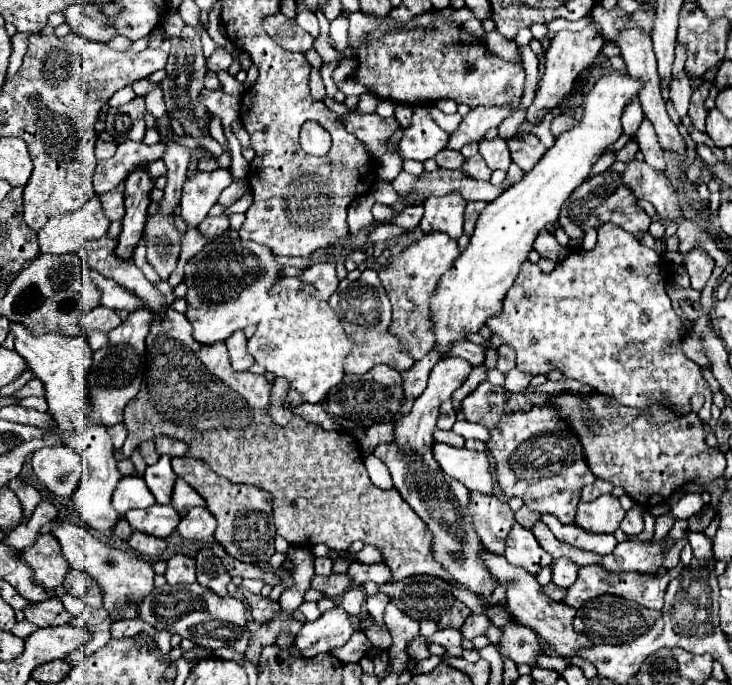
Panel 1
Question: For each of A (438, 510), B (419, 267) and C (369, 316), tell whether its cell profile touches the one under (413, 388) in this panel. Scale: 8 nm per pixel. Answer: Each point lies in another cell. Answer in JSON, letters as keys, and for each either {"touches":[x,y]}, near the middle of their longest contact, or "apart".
{"A":{"touches":[428,378]},"B":{"touches":[425,355]},"C":{"touches":[410,367]}}

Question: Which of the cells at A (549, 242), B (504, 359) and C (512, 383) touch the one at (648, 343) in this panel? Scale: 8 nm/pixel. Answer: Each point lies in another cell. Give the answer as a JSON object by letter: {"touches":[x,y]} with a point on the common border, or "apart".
{"A":{"touches":[564,259]},"B":{"touches":[513,353]},"C":{"touches":[521,371]}}

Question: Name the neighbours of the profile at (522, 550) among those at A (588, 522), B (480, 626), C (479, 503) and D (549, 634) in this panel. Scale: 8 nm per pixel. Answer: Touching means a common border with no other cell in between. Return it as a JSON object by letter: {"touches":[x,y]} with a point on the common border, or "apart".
{"A":"apart","B":"apart","C":{"touches":[506,538]},"D":{"touches":[517,566]}}

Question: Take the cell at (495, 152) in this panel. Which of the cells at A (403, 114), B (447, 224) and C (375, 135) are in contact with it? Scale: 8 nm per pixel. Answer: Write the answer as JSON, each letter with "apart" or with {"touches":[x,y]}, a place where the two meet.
{"A":"apart","B":"apart","C":"apart"}

